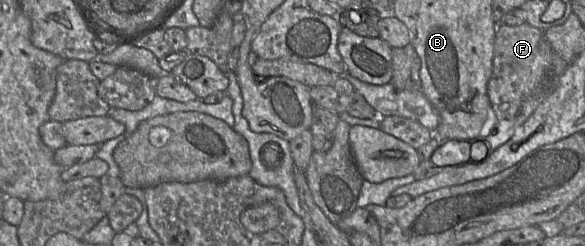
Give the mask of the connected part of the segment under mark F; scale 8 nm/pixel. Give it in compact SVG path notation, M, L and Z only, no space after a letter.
M523 23L517 26L499 24L496 28L494 41L493 72L487 85L487 94L492 107L492 128L487 135L476 138L478 142L487 145L487 156L492 154L499 146L506 143L521 126L558 87L561 76L569 64L561 58L550 46L544 37L544 31Z

